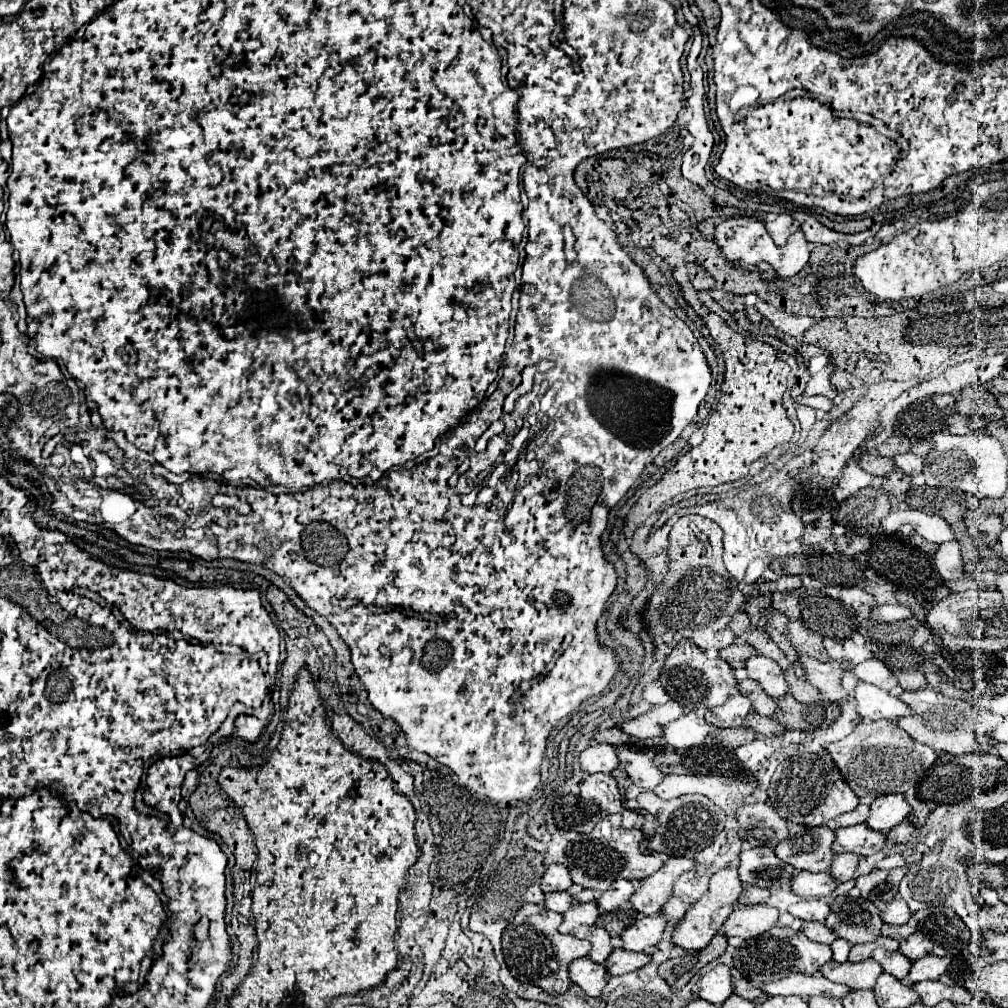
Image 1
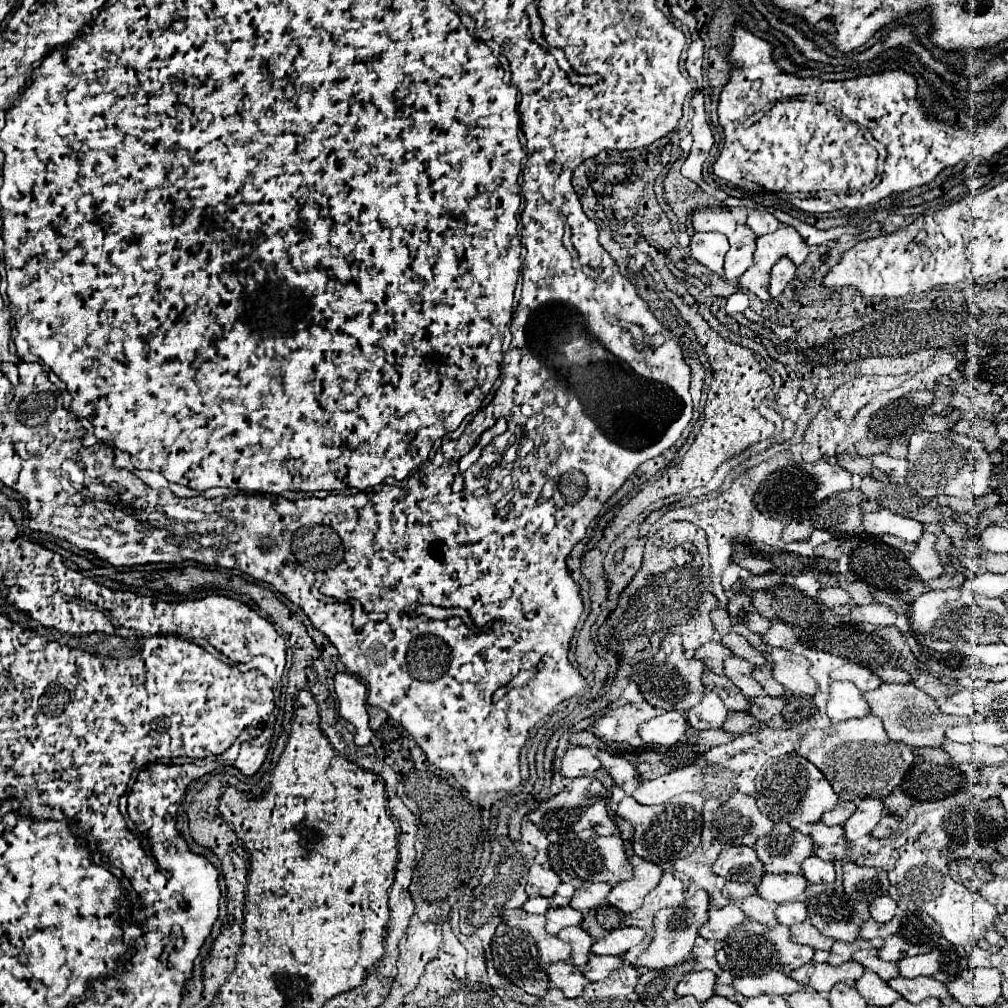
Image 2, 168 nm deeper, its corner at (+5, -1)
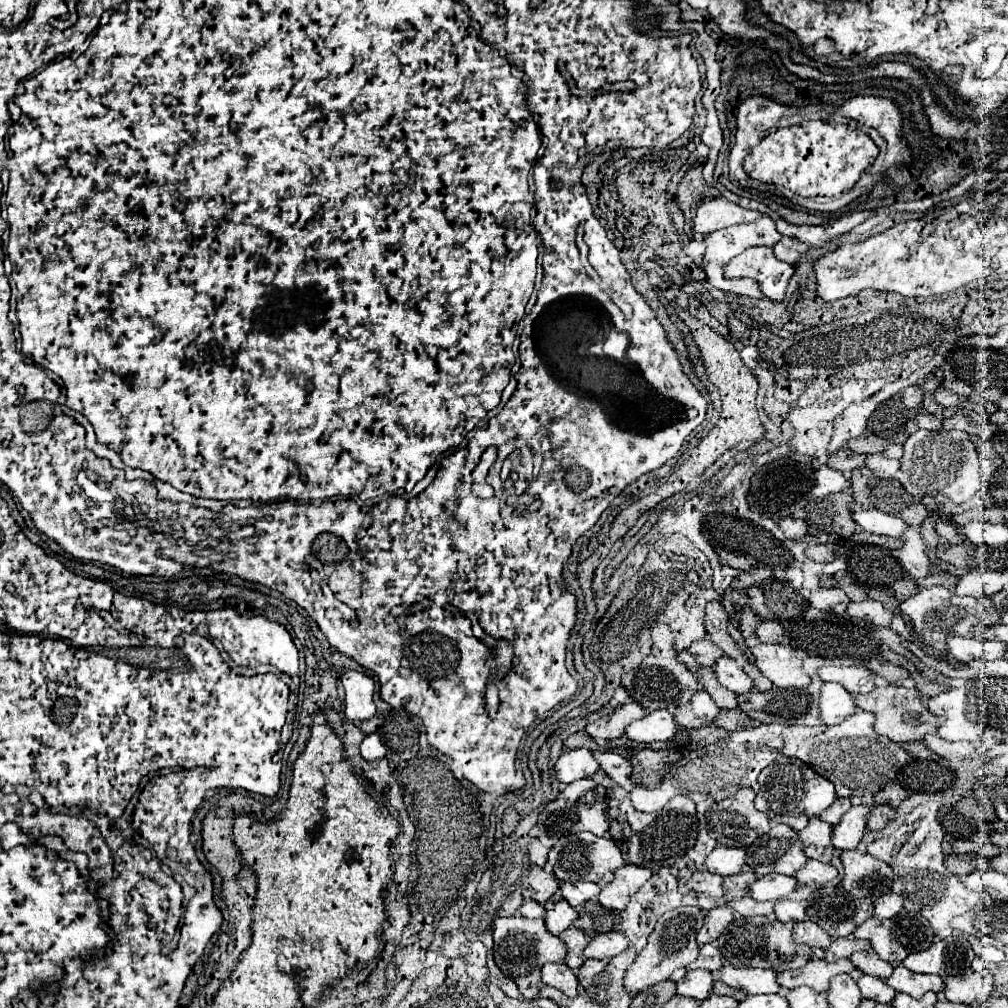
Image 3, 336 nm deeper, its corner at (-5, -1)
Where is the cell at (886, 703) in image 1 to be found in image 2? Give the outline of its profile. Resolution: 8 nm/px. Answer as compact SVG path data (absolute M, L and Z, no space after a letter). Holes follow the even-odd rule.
M835 681L829 685L827 715L831 721L845 721L853 717L863 717L869 713L869 707L863 699L863 693L853 683Z

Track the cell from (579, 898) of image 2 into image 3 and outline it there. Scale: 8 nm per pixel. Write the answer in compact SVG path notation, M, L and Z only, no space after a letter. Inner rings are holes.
M573 881L573 883L561 883L561 895L569 901L569 905L583 907L587 901L595 901L599 897L601 887L597 883L587 881Z

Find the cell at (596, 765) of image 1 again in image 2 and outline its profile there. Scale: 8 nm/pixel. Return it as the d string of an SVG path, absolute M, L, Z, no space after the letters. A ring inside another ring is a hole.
M569 747L561 757L563 777L587 777L601 767L599 759L587 747Z

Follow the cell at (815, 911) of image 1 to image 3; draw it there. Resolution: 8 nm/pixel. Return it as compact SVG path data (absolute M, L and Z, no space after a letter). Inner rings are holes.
M789 899L775 903L775 915L781 923L799 923L807 919L805 905L801 901L789 901Z

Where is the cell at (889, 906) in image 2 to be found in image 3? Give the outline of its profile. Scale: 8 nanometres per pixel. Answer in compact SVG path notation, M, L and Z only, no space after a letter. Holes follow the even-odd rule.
M897 893L881 895L881 897L875 901L875 917L879 917L879 919L891 919L891 917L895 917L901 909L903 909L903 899L901 899L901 895L897 895Z

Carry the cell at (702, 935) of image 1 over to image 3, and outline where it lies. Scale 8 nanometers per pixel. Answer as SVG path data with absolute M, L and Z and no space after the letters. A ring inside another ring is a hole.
M677 907L661 915L655 925L655 931L649 935L647 947L637 955L635 963L625 973L627 991L639 993L649 985L669 979L675 969L687 967L689 963L693 963L699 957L699 945L695 935L703 927L703 919L705 919L705 913L699 907Z

